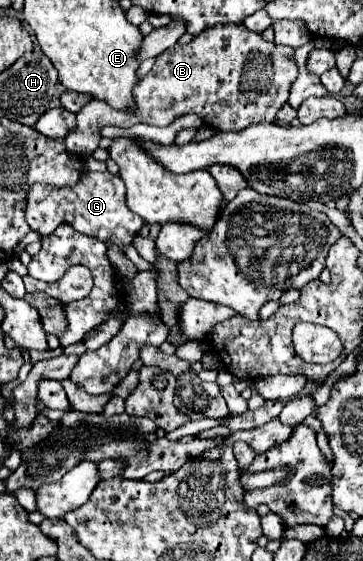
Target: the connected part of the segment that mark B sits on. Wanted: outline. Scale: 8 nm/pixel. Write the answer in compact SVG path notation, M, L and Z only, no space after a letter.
M242 23L240 25L216 25L216 29L206 29L204 33L196 35L188 45L176 43L172 45L172 49L166 49L162 55L156 57L156 63L150 69L150 73L134 89L138 113L114 111L112 107L104 105L104 101L92 99L76 113L76 129L68 133L64 143L68 151L80 157L88 157L98 149L98 143L102 139L100 129L106 125L132 127L136 123L148 123L156 127L166 127L184 113L200 115L208 127L214 127L218 131L236 131L236 129L244 129L244 127L258 125L258 123L274 123L278 111L288 101L288 93L290 93L292 81L296 81L296 73L298 73L298 65L294 61L292 47L266 41L260 33L248 31Z

